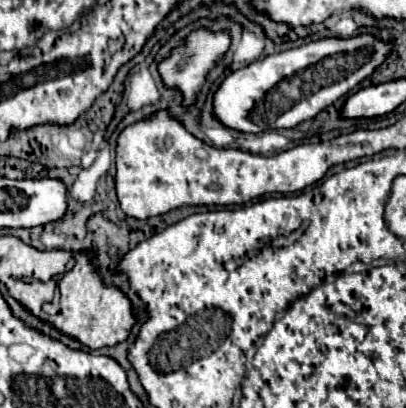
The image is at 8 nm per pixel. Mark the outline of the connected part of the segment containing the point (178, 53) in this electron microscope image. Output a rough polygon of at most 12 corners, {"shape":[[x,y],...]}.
{"shape":[[197,28],[157,64],[165,88],[195,104],[217,60],[227,30]]}

